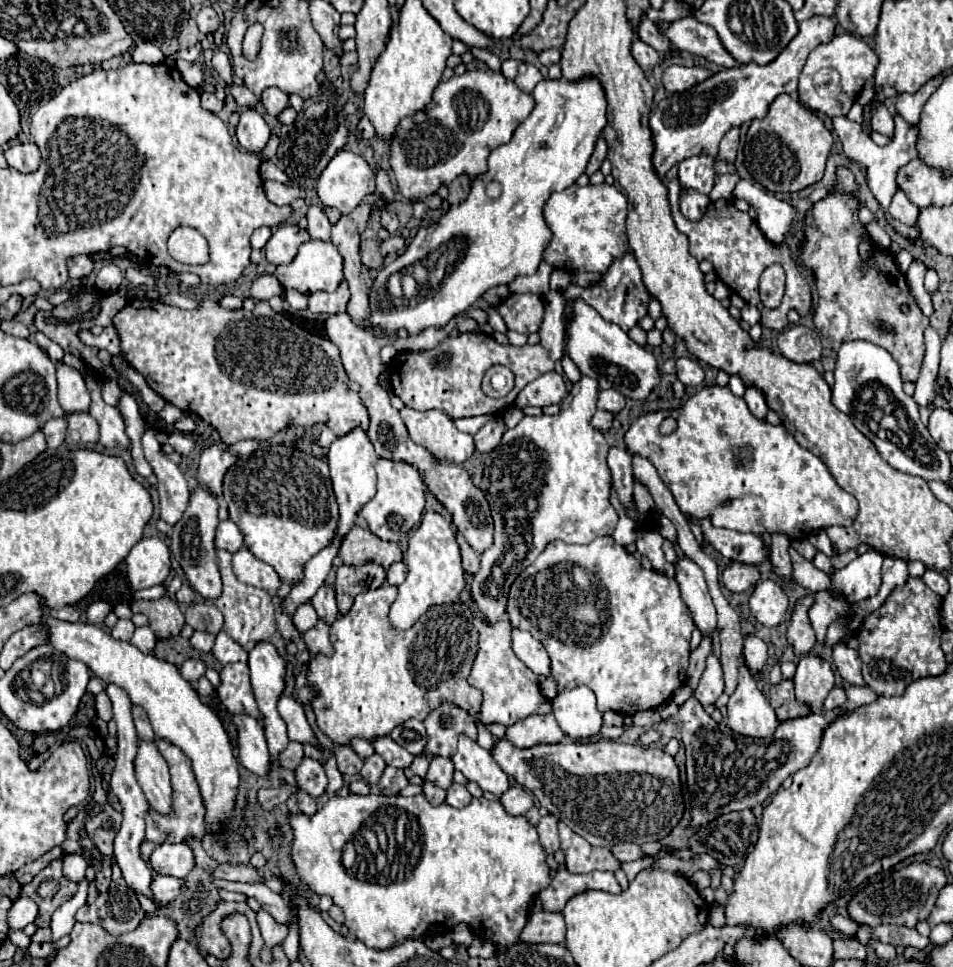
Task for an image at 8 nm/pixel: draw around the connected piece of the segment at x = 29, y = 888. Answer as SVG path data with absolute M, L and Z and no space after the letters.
M54 859L46 869L42 869L28 885L22 887L20 897L28 897L38 905L36 927L50 927L52 913L66 903L78 885L62 875L62 859Z

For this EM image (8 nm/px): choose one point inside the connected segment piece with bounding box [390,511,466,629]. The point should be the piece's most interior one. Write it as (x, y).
(435, 575)

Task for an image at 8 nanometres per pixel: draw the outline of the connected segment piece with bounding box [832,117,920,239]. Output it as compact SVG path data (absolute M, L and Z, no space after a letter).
M834 117L832 121L834 121L834 129L836 129L836 133L838 133L838 137L840 137L842 145L844 145L844 153L846 153L848 157L854 157L854 161L862 163L862 165L868 169L868 187L870 187L870 191L874 193L874 197L880 201L880 205L882 205L882 209L886 211L886 217L888 217L888 221L892 223L892 227L894 227L898 233L906 235L906 237L918 239L918 235L920 235L918 229L908 227L908 225L904 225L904 223L900 223L900 221L896 221L896 219L892 219L892 217L888 215L888 207L890 207L892 195L894 195L896 189L898 189L898 185L896 185L896 173L898 173L900 167L904 167L904 165L914 157L914 153L910 153L910 149L914 149L914 125L906 125L906 121L902 121L902 117L896 117L896 133L894 133L892 141L890 141L886 147L880 147L880 145L876 145L876 143L870 139L868 133L862 131L862 127L860 127L858 123L848 121L846 117Z

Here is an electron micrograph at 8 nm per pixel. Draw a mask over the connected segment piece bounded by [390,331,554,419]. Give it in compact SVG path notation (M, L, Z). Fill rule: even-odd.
M482 331L476 333L460 333L458 337L444 339L436 349L430 351L412 351L412 353L400 353L396 359L394 371L390 371L390 383L394 395L398 395L406 407L416 411L428 411L428 409L440 409L450 419L460 417L472 417L472 415L498 415L504 413L508 407L514 405L516 395L530 383L534 377L548 373L554 369L554 361L548 357L548 351L542 345L500 345L494 341L492 335L486 335ZM444 355L446 365L440 367L436 357ZM492 365L506 365L516 375L514 389L502 397L492 399L482 393L480 383L484 373Z

